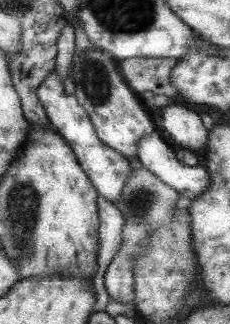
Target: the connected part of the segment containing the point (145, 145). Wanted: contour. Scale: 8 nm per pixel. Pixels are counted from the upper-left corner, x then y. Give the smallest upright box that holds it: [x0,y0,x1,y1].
[138,132,210,203]

